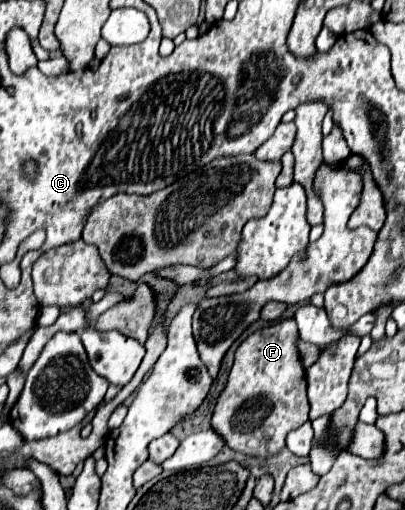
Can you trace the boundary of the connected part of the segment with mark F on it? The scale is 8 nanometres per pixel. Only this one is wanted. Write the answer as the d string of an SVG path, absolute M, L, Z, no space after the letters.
M294 319L276 321L240 343L228 383L216 401L212 429L238 453L268 457L284 447L286 435L308 421L306 373L296 349Z

